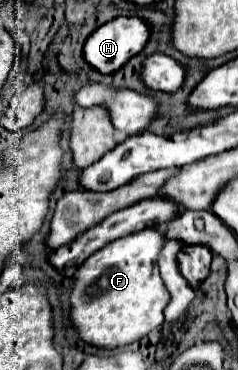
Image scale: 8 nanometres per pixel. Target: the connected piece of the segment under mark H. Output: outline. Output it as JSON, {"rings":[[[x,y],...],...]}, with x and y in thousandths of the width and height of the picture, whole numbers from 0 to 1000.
{"rings":[[[487,46],[412,73],[353,116],[353,165],[412,197],[496,192],[622,111],[630,73],[580,46]]]}

